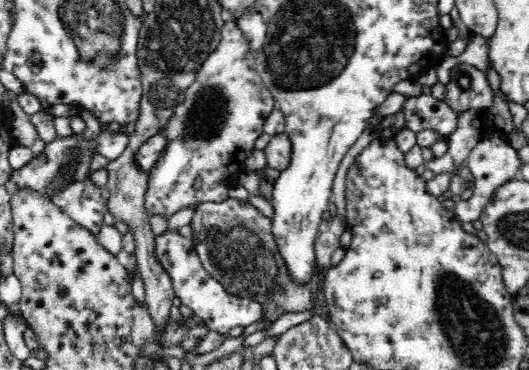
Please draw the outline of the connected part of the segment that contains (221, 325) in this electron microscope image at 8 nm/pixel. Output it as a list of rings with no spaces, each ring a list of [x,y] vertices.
[[[167,231],[165,234],[156,236],[155,241],[158,260],[162,263],[164,270],[169,272],[176,297],[181,300],[181,304],[188,306],[193,315],[198,316],[209,330],[223,334],[228,333],[234,326],[247,327],[261,320],[264,309],[260,303],[227,294],[224,288],[202,268],[190,237],[183,236],[178,231]]]

